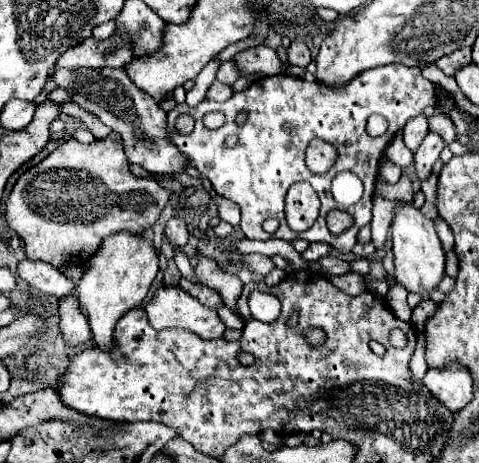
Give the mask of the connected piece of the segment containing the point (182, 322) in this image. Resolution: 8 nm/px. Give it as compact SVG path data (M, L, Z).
M161 284L151 302L145 306L145 312L149 316L149 324L155 328L155 330L165 330L165 328L183 328L183 330L189 330L193 334L197 334L199 338L203 340L217 340L217 338L223 338L223 332L225 332L225 326L223 322L219 320L217 312L203 306L197 298L193 298L189 292L185 292L183 288L179 286L167 286L167 284Z

